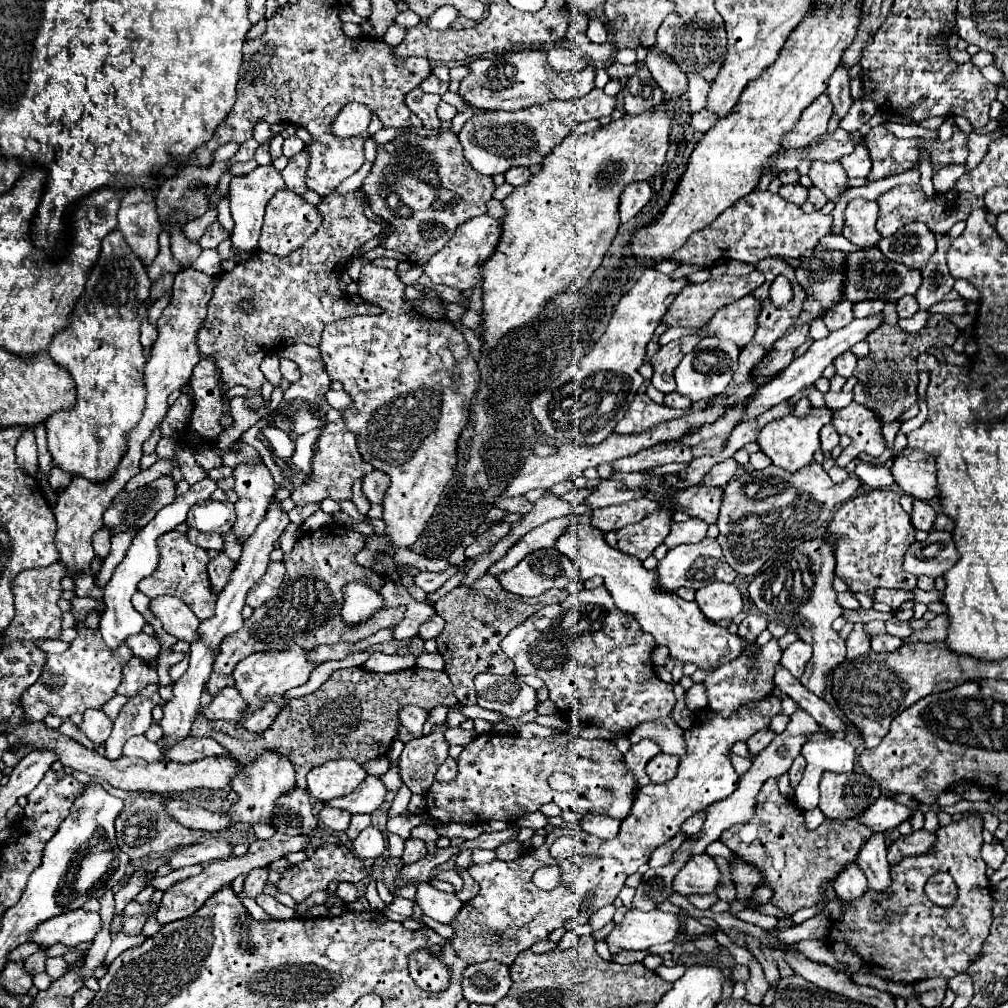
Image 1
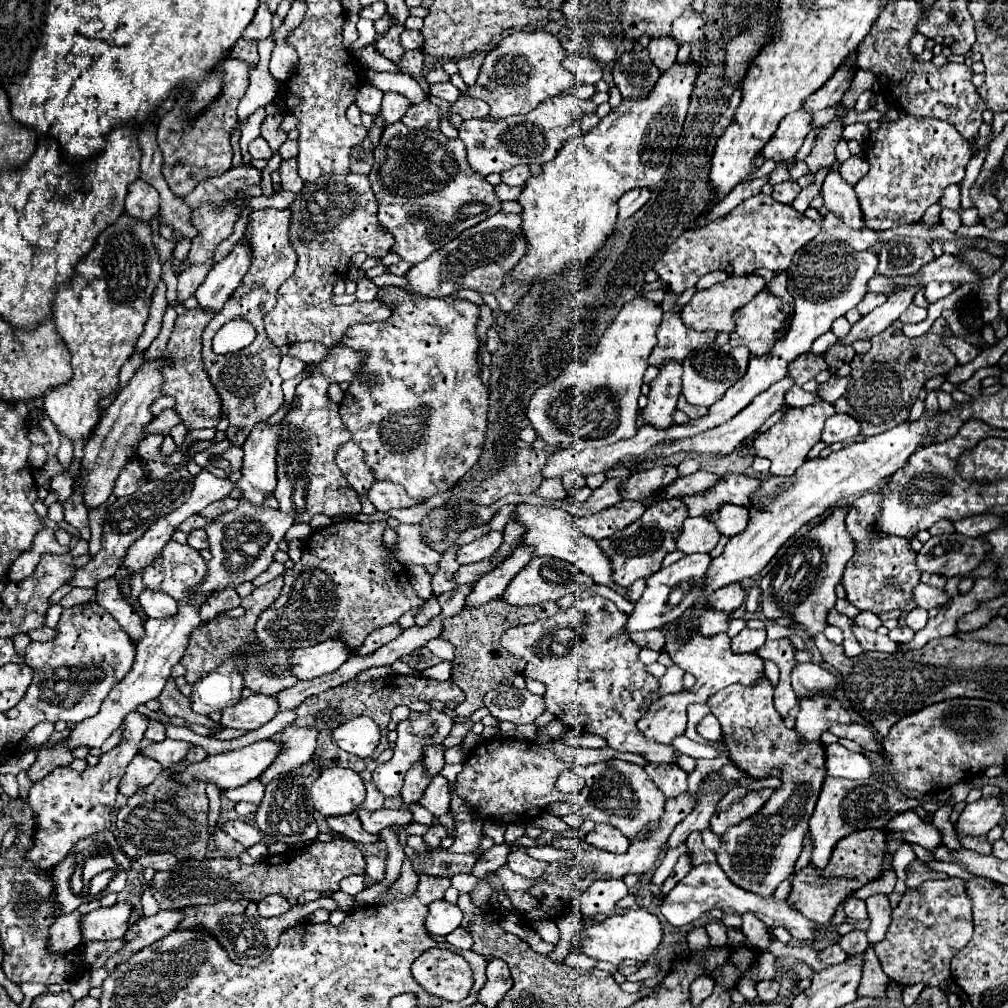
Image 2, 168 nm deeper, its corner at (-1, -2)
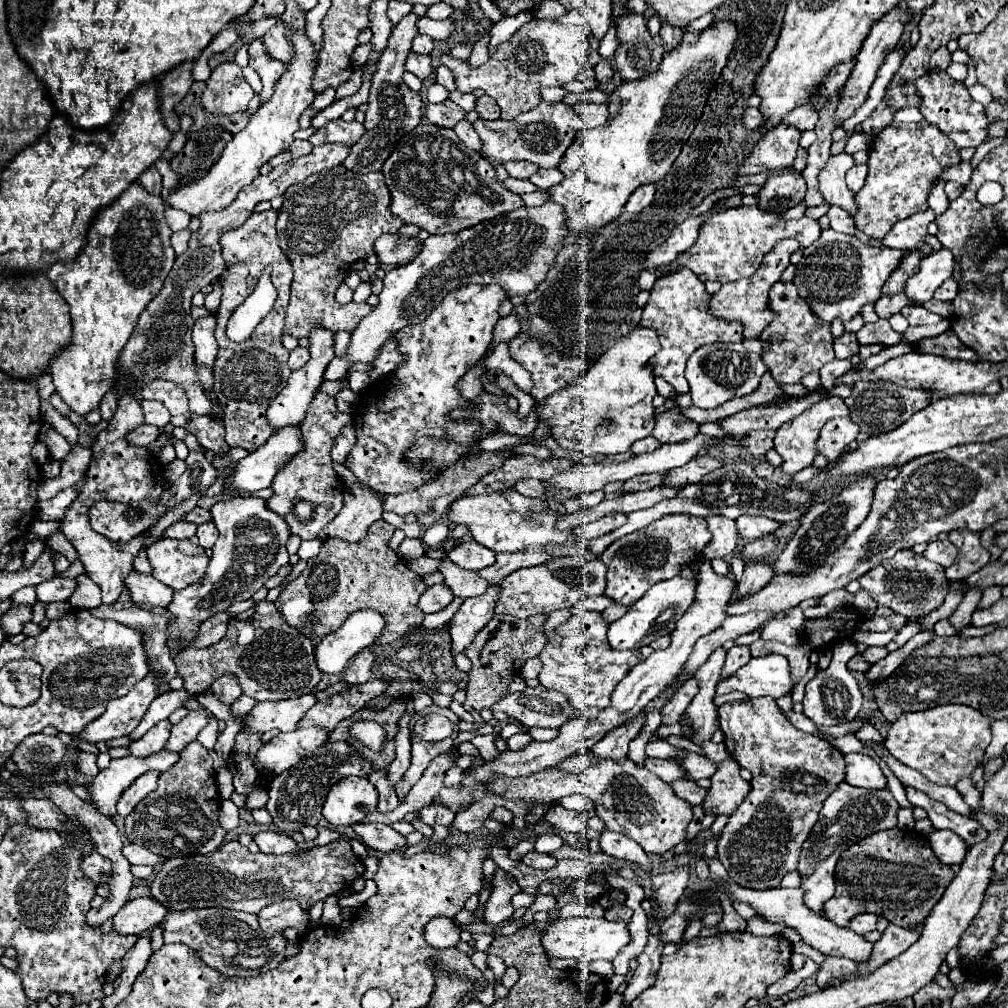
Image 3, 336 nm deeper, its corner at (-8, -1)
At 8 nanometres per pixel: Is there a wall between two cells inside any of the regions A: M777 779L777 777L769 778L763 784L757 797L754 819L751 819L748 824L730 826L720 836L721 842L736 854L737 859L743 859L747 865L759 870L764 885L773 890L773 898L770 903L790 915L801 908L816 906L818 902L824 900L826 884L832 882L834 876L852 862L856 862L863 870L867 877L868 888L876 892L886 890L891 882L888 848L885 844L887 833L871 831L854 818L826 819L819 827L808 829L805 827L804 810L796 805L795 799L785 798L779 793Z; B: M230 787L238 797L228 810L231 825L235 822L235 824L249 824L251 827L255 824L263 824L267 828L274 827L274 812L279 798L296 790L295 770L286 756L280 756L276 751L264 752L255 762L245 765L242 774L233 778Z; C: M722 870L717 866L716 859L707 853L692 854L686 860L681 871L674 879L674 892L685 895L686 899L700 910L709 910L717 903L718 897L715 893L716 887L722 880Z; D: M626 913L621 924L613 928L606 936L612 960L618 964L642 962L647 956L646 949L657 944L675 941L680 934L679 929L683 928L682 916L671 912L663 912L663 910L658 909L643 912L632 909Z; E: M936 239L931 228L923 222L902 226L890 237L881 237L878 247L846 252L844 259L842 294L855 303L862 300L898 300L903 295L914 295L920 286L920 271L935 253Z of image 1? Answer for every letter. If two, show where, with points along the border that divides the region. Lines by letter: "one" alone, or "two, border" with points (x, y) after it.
A: two, border (872, 831), (858, 849), (856, 861)
B: one
C: two, border (714, 893), (712, 891), (704, 894), (688, 893), (685, 895)
D: two, border (645, 950), (621, 948), (612, 954)
E: two, border (878, 247), (889, 259), (919, 271)

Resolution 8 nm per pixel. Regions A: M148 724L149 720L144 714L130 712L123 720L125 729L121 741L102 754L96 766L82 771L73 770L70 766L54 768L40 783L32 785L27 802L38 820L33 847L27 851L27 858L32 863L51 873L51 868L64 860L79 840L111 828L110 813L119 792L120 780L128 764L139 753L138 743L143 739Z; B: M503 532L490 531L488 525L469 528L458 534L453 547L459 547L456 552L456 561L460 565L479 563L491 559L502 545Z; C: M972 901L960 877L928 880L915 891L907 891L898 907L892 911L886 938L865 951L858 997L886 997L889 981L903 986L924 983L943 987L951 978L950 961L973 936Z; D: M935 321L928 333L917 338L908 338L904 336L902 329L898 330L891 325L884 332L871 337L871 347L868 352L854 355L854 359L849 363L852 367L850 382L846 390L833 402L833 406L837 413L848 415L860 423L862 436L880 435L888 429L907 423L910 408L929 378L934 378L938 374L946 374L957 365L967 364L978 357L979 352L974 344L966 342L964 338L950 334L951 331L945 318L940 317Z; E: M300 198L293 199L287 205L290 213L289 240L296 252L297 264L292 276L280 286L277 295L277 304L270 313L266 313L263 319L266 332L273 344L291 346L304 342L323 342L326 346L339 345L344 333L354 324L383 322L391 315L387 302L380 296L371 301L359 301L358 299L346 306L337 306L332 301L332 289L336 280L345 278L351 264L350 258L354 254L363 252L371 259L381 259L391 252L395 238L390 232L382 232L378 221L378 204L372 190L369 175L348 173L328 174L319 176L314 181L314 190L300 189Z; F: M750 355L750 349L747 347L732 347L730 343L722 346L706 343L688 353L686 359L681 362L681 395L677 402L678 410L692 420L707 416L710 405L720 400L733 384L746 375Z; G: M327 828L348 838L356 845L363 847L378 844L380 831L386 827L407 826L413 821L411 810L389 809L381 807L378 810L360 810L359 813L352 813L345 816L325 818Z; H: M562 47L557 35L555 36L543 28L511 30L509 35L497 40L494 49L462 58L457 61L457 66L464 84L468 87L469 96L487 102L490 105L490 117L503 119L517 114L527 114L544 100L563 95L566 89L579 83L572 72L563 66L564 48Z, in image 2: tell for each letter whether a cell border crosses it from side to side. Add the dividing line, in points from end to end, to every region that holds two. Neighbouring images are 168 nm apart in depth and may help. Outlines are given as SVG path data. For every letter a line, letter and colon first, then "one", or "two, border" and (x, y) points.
A: one
B: two, border (489, 531), (474, 539), (459, 547)
C: two, border (874, 948), (874, 953), (883, 972), (890, 979)
D: two, border (950, 334), (944, 335), (940, 342), (955, 357), (958, 364)
E: one
F: two, border (681, 395), (690, 403), (704, 406), (708, 409)
G: two, border (357, 813), (362, 826), (368, 832), (378, 835)
H: two, border (487, 52), (479, 67), (477, 78), (468, 88)

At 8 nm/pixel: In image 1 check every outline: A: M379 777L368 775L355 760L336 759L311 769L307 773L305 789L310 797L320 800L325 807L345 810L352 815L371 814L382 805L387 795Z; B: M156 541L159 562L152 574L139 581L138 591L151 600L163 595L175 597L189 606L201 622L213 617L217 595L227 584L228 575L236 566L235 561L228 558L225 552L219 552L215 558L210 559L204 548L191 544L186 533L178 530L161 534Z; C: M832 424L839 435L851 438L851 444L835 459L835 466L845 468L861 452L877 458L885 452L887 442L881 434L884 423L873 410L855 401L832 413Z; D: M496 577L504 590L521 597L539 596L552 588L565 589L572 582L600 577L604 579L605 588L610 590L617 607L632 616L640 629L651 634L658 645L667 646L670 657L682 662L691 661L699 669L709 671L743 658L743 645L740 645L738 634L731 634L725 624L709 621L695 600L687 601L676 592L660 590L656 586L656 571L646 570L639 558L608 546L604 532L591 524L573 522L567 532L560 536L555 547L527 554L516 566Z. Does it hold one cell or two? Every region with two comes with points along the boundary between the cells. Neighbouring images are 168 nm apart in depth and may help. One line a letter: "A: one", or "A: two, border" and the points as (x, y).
A: two, border (368, 775), (349, 793), (321, 802)
B: two, border (209, 558), (206, 572), (211, 588), (217, 593)
C: one
D: two, border (553, 547), (563, 553), (575, 565), (579, 570), (580, 579)

